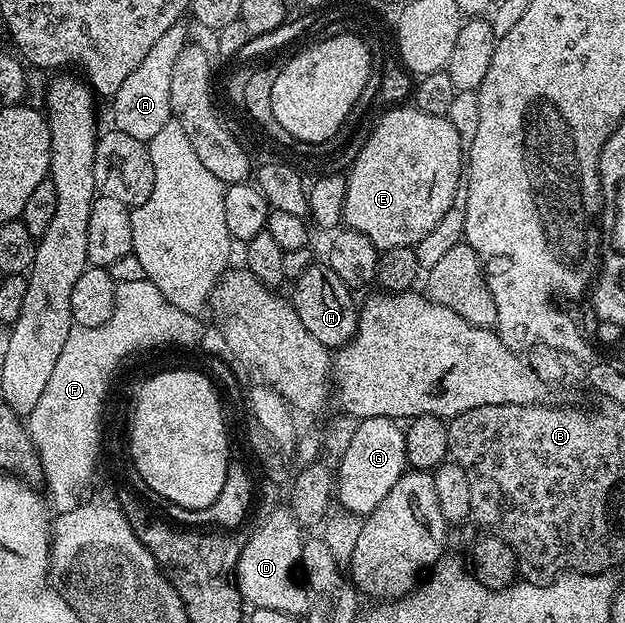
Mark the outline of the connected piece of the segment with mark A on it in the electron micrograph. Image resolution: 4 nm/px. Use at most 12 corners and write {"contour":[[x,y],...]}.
{"contour":[[182,21],[113,95],[114,129],[148,143],[172,119]]}

